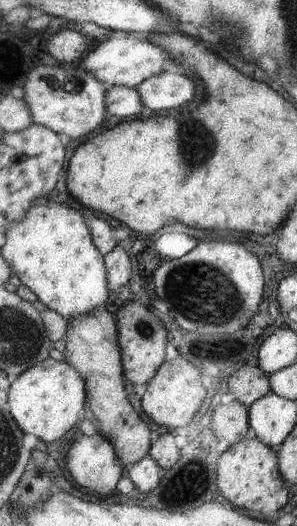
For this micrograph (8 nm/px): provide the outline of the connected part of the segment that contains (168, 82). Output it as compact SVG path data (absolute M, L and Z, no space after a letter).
M163 71L136 88L143 98L143 105L153 111L181 109L183 103L193 99L195 82L184 75Z

